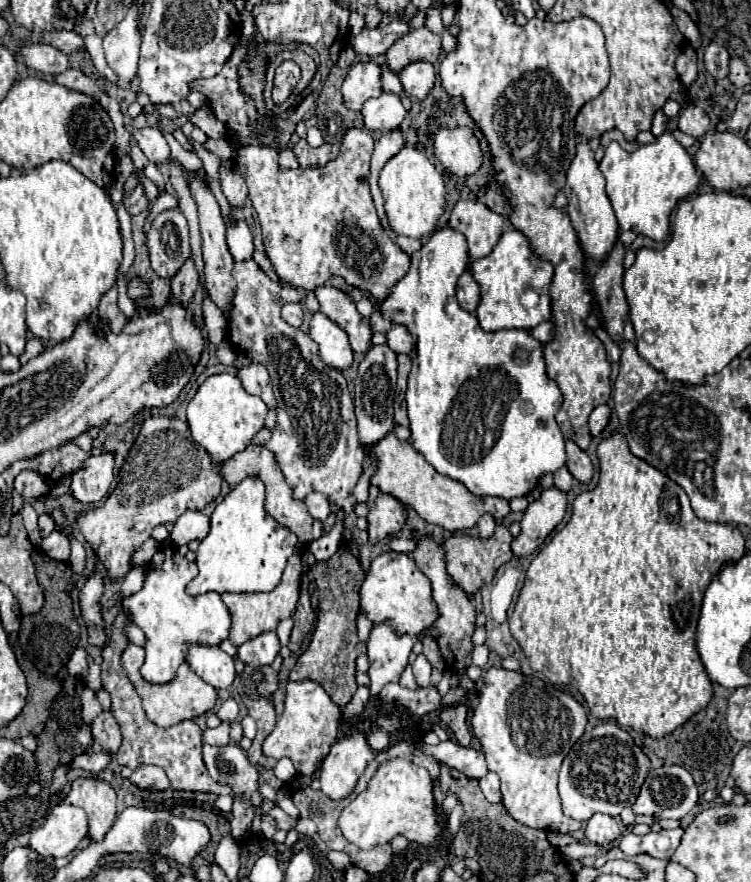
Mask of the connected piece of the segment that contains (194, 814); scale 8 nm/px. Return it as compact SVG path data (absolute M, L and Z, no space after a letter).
M184 806L183 815L189 817L189 819L195 819L195 821L201 821L203 825L209 827L209 833L211 833L211 841L209 845L203 849L203 857L213 863L213 853L215 853L215 847L219 843L219 839L223 835L229 835L229 821L223 813L215 813L215 811L207 811L201 807L188 807Z

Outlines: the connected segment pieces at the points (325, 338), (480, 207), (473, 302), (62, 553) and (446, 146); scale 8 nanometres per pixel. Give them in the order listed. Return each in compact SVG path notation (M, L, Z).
M317 311L309 323L309 335L319 345L319 355L327 365L339 371L351 367L353 351L349 345L349 337L335 321Z
M461 199L451 211L447 225L465 235L469 257L477 261L491 253L503 233L505 219L477 199Z
M465 271L457 281L457 299L459 299L459 305L471 313L479 305L479 299L481 299L479 283L473 279L473 275L469 271Z
M51 533L47 539L43 539L41 543L41 549L57 559L57 561L67 561L69 559L69 553L71 553L71 545L69 545L69 539L63 535L63 533Z
M455 127L455 129L441 129L433 137L433 153L439 163L449 169L457 177L467 177L467 173L477 173L483 155L481 143L473 129Z

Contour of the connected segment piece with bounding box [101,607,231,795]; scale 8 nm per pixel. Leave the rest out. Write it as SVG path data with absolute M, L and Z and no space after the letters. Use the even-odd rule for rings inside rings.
M119 609L119 615L115 617L113 625L111 625L111 635L109 635L109 647L103 649L103 663L101 663L101 679L103 679L103 687L109 691L111 695L111 711L115 715L115 719L121 725L121 733L123 733L123 743L117 751L117 761L121 765L127 765L131 769L135 769L141 763L151 763L157 765L161 769L167 769L167 777L171 781L173 789L181 789L181 791L207 791L207 793L225 793L231 795L231 791L227 791L227 787L223 787L221 783L215 783L207 769L205 763L201 759L201 729L195 721L181 721L179 725L173 727L157 727L155 723L151 723L145 715L145 711L141 709L141 699L133 687L133 683L129 681L129 677L123 671L123 651L129 645L129 639L123 631L123 627L131 623L129 611L127 609Z

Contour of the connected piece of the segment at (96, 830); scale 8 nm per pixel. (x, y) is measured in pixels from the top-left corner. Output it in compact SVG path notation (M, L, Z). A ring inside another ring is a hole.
M81 777L73 781L65 803L81 807L87 813L91 841L103 841L117 817L115 791L105 781L99 779Z

